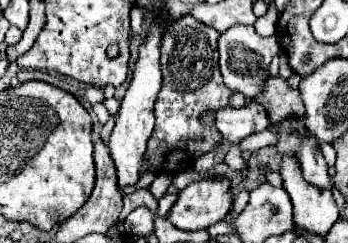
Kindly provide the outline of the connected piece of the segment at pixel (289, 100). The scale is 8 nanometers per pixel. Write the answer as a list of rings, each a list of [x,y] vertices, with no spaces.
[[[270,76],[264,82],[264,90],[252,100],[264,106],[272,124],[282,122],[292,114],[298,114],[300,118],[304,116],[304,104],[300,100],[300,92],[288,88],[286,80],[280,76]]]

